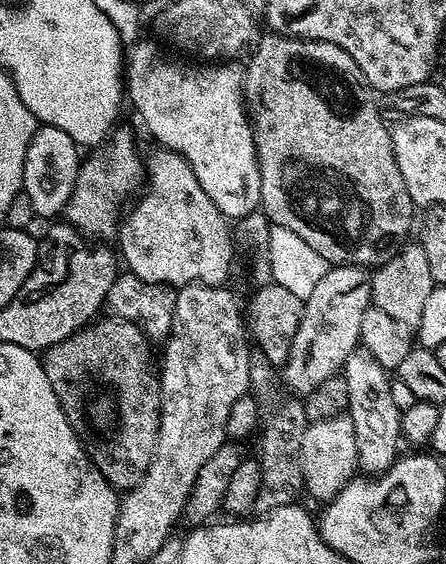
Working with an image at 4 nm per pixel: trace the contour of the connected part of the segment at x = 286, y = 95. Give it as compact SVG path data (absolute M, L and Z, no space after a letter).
M265 32L256 39L252 47L253 55L249 58L249 70L244 71L244 89L257 97L261 107L255 114L255 137L257 139L257 159L261 165L261 204L260 209L270 218L269 222L277 226L286 226L291 232L305 240L311 248L315 248L323 260L333 266L359 266L376 268L391 260L399 249L399 244L406 241L409 234L409 221L413 218L415 207L411 200L411 192L407 192L407 184L403 184L403 175L399 172L399 164L395 164L395 152L391 144L391 130L383 117L373 87L367 84L363 72L359 72L359 64L343 52L335 44L311 42L304 38L295 38L276 32Z

